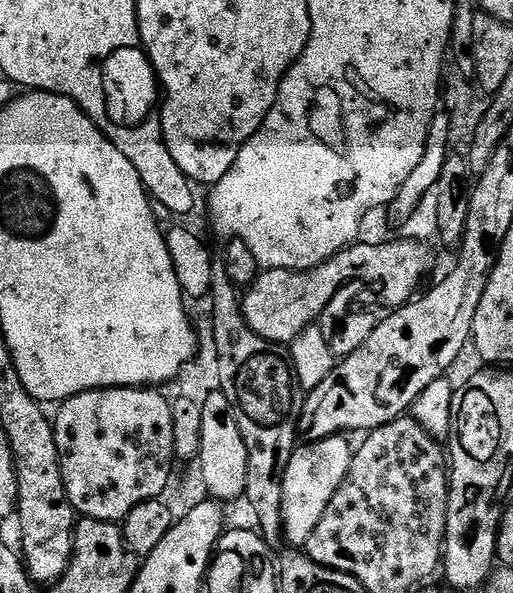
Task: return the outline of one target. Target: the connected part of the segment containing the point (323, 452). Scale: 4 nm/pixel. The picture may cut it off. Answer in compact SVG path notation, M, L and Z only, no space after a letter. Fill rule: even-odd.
M319 441L319 447L314 447L312 443L305 443L302 444L302 449L297 449L294 451L293 454L288 454L287 460L284 462L283 465L283 472L280 474L281 478L281 527L283 530L283 537L286 537L287 540L293 541L298 537L298 539L304 539L311 535L311 531L315 529L317 524L319 523L319 519L321 518L319 515L319 511L324 511L329 504L327 503L327 497L331 496L331 491L336 491L335 483L339 483L339 477L343 476L343 471L349 471L349 465L347 463L347 459L353 459L353 457L347 457L347 451L351 447L339 447L337 443L323 443Z

